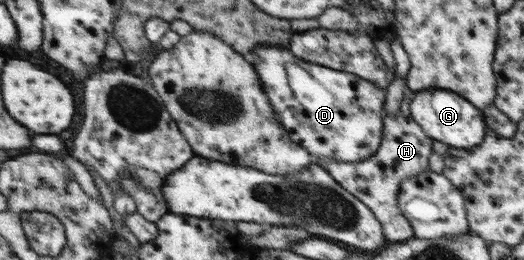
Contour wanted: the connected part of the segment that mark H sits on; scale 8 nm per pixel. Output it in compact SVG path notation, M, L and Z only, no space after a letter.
M398 110L392 115L382 115L382 141L373 156L353 163L328 159L323 167L347 193L354 194L363 205L370 208L371 213L382 224L387 242L405 241L413 236L413 231L399 208L398 189L403 180L428 169L432 145L433 138L418 123L401 117Z

